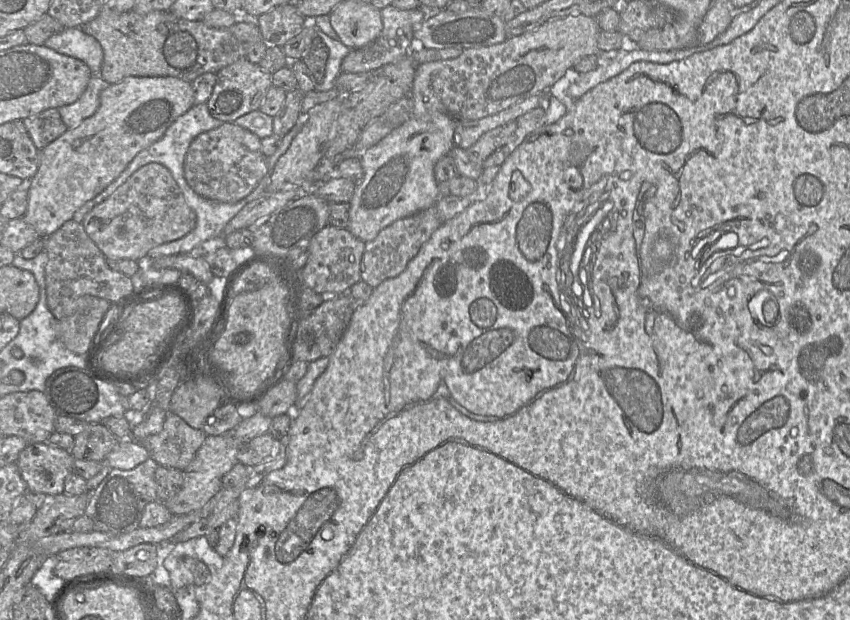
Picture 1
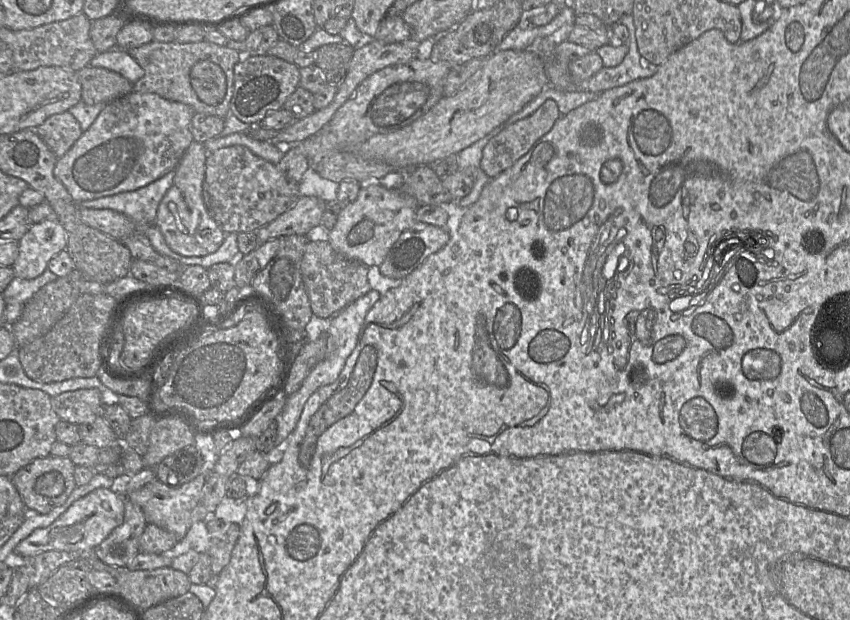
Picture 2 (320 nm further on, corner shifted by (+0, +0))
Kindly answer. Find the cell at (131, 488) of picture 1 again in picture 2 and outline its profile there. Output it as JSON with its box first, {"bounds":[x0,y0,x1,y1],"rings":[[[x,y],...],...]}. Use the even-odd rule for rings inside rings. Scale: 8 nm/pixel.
{"bounds":[94,498,147,566],"rings":[[[125,498],[123,522],[94,549],[94,555],[111,566],[127,566],[140,552],[139,539],[147,525],[141,508]]]}

